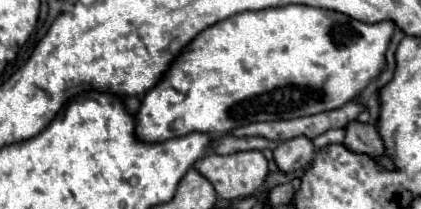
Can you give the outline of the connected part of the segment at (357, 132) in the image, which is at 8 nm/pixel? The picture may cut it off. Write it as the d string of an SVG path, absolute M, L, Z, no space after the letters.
M358 121L348 123L344 147L354 151L354 153L364 153L364 155L372 157L386 171L394 171L396 169L392 159L386 155L384 143L382 143L376 127L370 125L370 123L358 123Z

